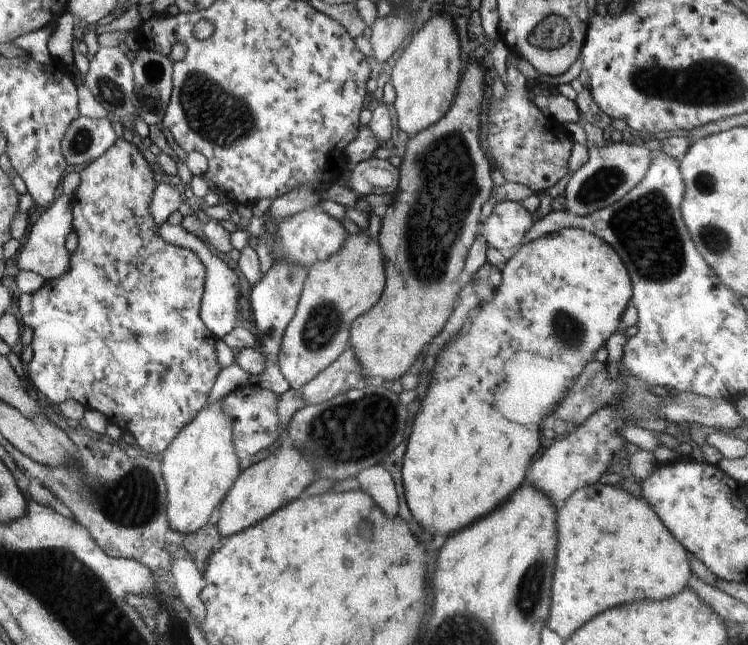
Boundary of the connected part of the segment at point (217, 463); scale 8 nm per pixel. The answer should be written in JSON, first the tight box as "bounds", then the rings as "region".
{"bounds":[161,399,243,534],"region":[[[222,399],[207,404],[192,418],[192,422],[188,422],[180,430],[178,436],[164,450],[164,457],[161,461],[161,474],[167,488],[166,520],[168,520],[172,530],[176,530],[180,534],[192,534],[208,524],[210,514],[214,512],[216,506],[221,505],[224,497],[228,494],[243,469],[239,464],[240,457],[234,448],[232,420],[222,410]]]}

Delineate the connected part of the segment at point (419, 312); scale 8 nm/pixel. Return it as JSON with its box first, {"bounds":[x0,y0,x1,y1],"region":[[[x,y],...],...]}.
{"bounds":[349,60,492,385],"region":[[[470,60],[461,70],[456,98],[446,114],[436,124],[408,138],[402,164],[399,166],[400,180],[392,202],[382,210],[384,218],[377,239],[384,260],[385,287],[378,302],[351,324],[349,348],[354,350],[362,374],[367,381],[381,381],[391,385],[400,379],[418,354],[438,336],[448,322],[459,296],[458,276],[464,268],[468,251],[480,231],[480,211],[492,196],[490,177],[491,164],[484,156],[480,142],[481,103],[484,97],[486,70]]]}

